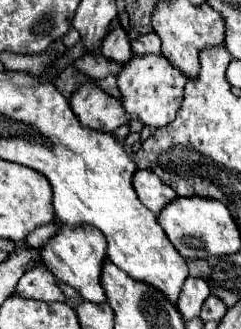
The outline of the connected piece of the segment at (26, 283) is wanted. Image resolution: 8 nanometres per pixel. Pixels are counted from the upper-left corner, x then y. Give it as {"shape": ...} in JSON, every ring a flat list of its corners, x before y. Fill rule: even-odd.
{"shape":[[44,266,28,268,26,274,18,282,16,294,28,296,28,298,34,298,34,300,42,300,42,302,62,302,64,300,64,294,58,288,56,278]]}

